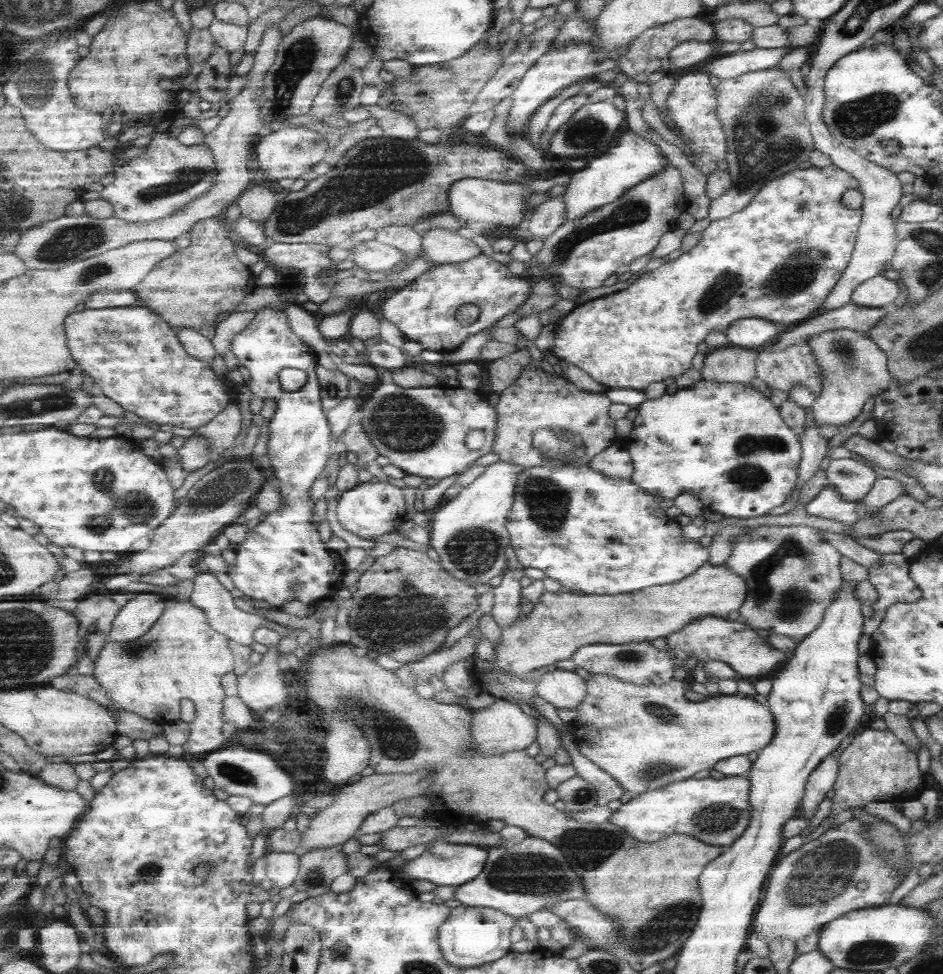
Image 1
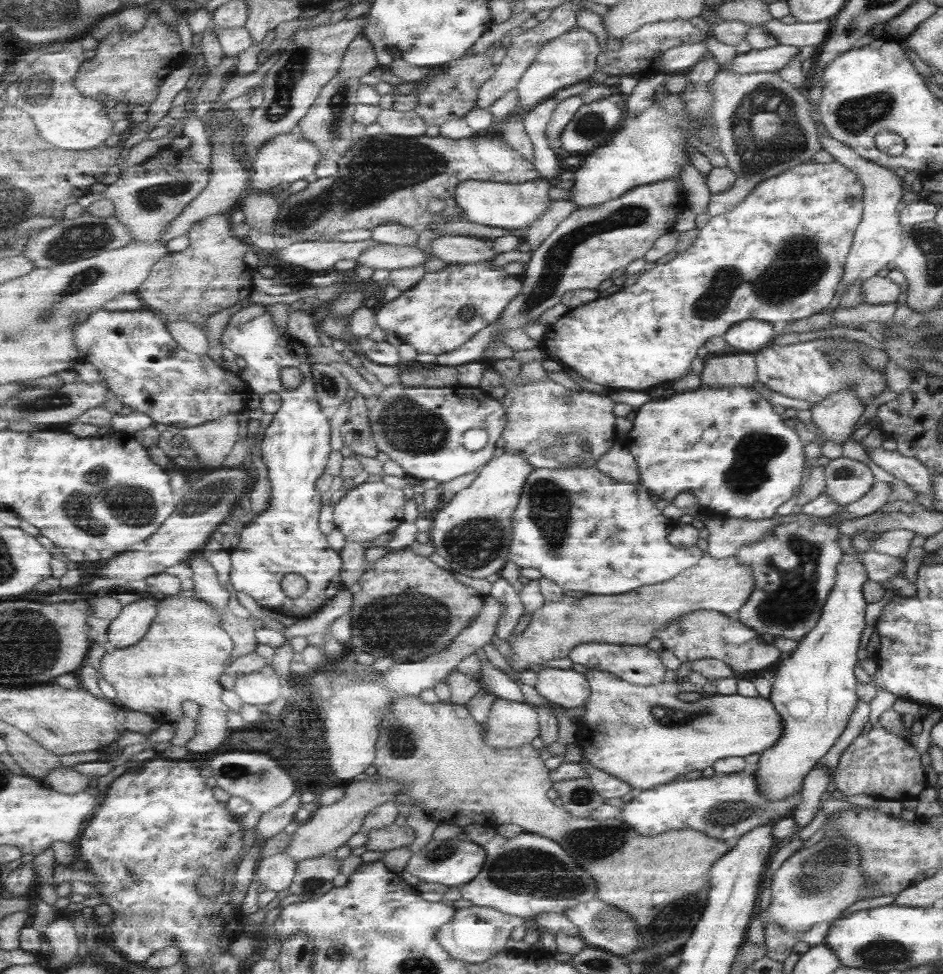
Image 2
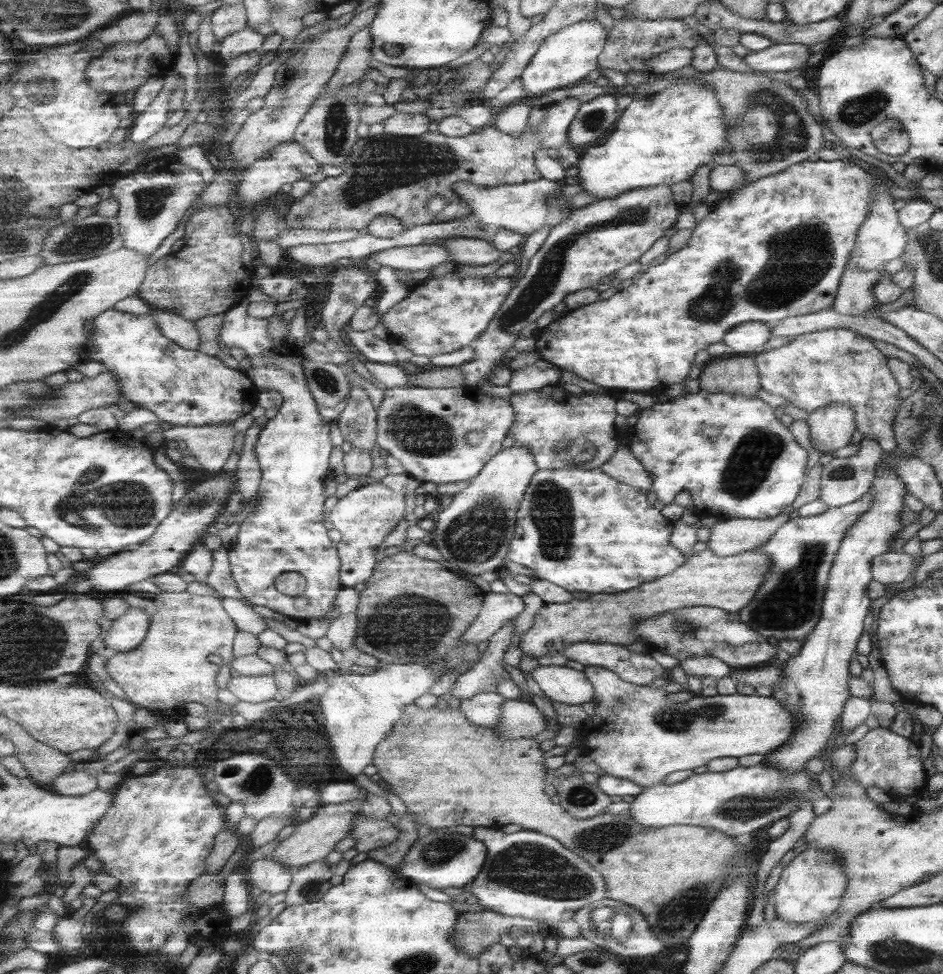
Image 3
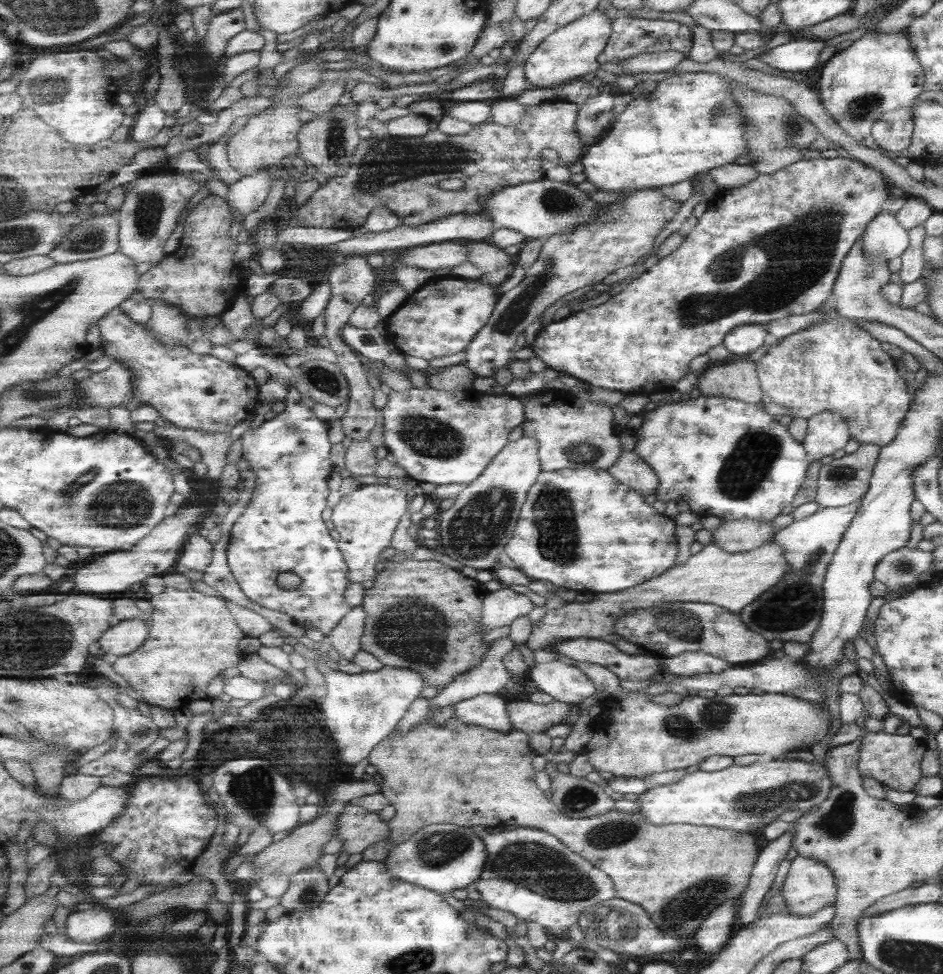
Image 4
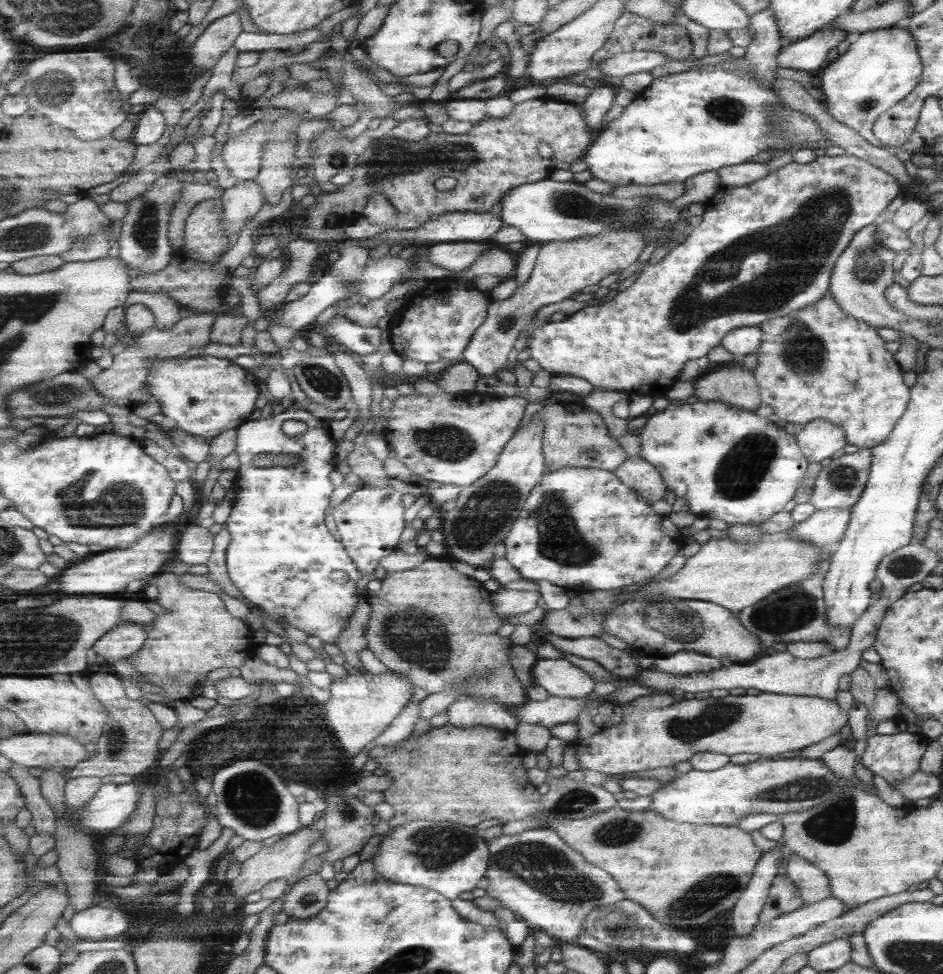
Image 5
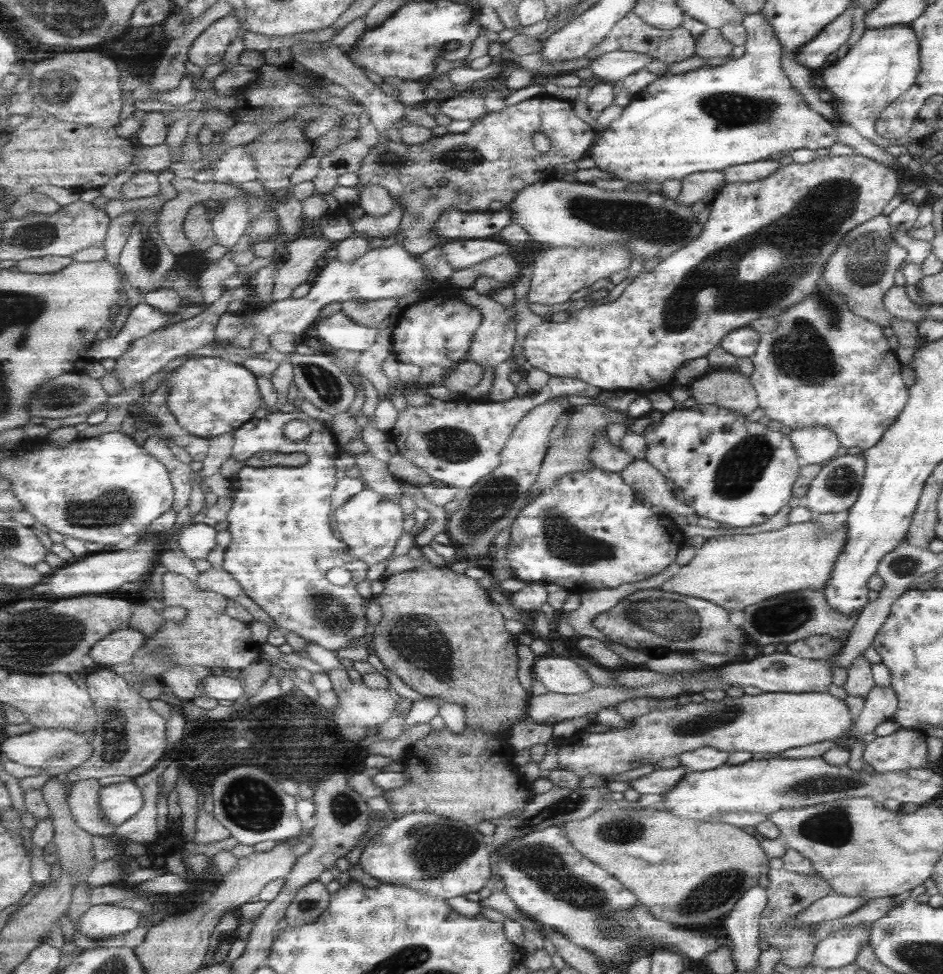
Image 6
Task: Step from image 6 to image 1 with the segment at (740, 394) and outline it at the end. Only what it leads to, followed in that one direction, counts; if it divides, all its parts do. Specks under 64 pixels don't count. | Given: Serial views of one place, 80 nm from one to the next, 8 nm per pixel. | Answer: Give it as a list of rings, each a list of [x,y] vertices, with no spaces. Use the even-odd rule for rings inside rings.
[[[730,345],[711,350],[704,355],[699,370],[701,380],[707,382],[734,382],[746,384],[755,378],[754,362],[757,353]]]

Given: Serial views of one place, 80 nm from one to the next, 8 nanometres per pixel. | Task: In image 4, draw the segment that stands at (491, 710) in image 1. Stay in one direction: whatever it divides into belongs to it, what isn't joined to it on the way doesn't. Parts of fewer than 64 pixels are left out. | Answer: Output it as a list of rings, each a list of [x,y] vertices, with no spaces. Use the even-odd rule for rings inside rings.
[[[554,699],[551,704],[535,704],[531,701],[511,700],[507,707],[515,731],[527,734],[543,732],[557,726],[571,716],[569,703]]]

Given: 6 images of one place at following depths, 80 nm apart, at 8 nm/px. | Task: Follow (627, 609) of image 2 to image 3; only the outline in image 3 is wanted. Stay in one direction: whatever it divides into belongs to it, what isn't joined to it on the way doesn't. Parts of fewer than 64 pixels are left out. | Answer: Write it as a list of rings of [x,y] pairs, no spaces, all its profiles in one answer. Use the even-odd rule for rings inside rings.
[[[709,549],[692,554],[685,564],[681,564],[673,574],[647,582],[641,588],[635,588],[625,594],[595,594],[591,600],[571,600],[563,604],[543,605],[537,612],[532,627],[521,637],[519,648],[524,655],[535,660],[564,650],[576,642],[596,643],[613,642],[627,646],[642,638],[633,632],[633,624],[641,618],[665,614],[677,608],[689,606],[711,606],[735,616],[746,606],[767,575],[769,558],[763,552],[741,552],[734,556],[715,556]]]

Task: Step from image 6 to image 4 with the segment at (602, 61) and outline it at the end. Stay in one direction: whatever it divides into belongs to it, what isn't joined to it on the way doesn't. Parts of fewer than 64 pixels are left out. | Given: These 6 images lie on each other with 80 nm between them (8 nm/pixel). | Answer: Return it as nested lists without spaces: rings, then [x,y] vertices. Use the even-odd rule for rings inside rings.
[[[665,50],[659,52],[643,52],[623,62],[622,68],[627,74],[661,73],[675,68],[685,60],[683,52]]]

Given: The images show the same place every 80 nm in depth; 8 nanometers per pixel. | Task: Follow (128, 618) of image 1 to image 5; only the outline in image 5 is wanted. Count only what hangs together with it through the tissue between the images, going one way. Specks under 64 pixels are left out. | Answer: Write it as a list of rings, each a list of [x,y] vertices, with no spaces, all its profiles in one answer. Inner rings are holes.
[[[123,622],[94,645],[94,652],[101,655],[109,664],[137,654],[148,640],[148,629],[135,622]]]

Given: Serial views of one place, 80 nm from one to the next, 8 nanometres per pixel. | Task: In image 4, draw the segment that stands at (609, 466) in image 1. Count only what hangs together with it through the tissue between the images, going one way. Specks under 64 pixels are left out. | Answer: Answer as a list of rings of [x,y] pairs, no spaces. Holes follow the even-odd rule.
[[[624,451],[616,466],[609,472],[625,486],[645,496],[654,496],[658,478],[651,467],[635,451]]]

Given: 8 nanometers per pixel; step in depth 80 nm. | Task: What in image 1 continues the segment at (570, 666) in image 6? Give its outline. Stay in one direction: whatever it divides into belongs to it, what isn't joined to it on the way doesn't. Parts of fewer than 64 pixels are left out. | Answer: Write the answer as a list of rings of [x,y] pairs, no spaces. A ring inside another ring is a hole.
[[[555,669],[538,680],[536,694],[557,708],[578,708],[588,696],[588,682],[575,672]]]

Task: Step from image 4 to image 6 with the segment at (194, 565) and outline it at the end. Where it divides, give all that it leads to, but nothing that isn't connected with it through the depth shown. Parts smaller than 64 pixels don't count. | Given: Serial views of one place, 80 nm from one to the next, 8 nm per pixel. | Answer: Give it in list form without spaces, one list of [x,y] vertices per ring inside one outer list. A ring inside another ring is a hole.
[[[187,523],[179,531],[177,541],[179,551],[182,551],[191,561],[203,560],[215,548],[217,530],[203,523]]]

